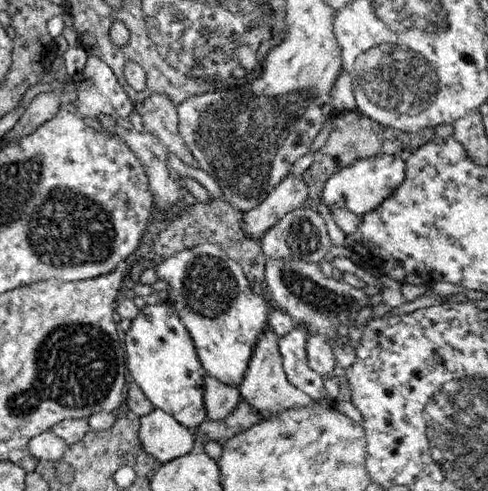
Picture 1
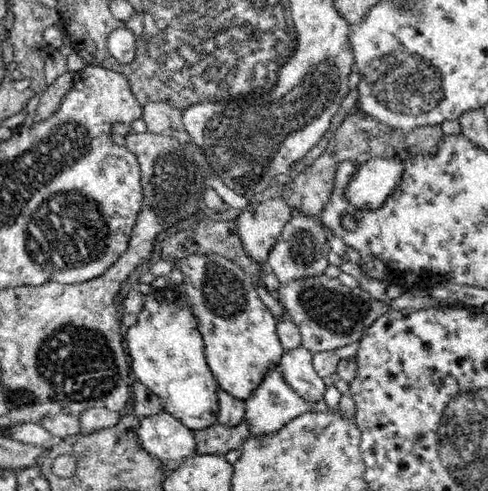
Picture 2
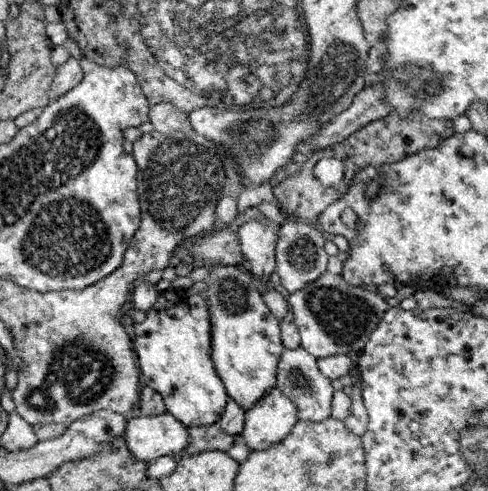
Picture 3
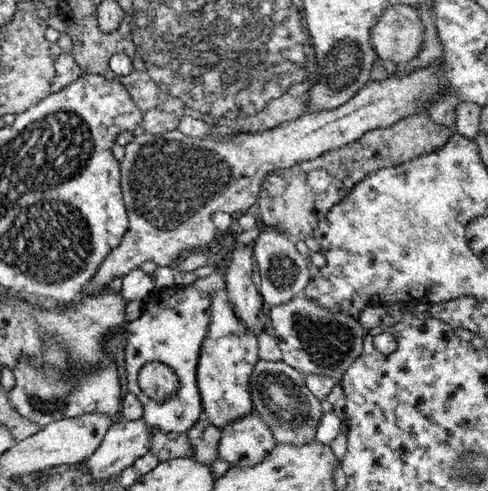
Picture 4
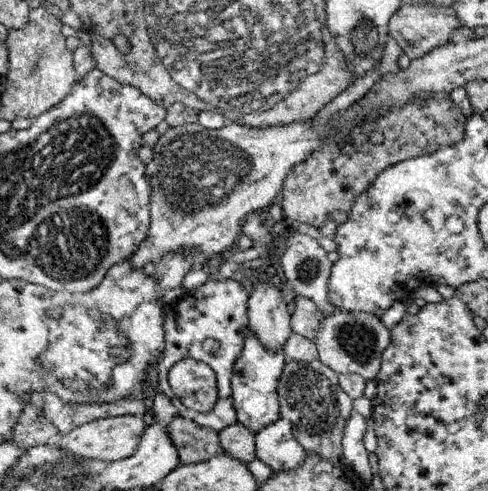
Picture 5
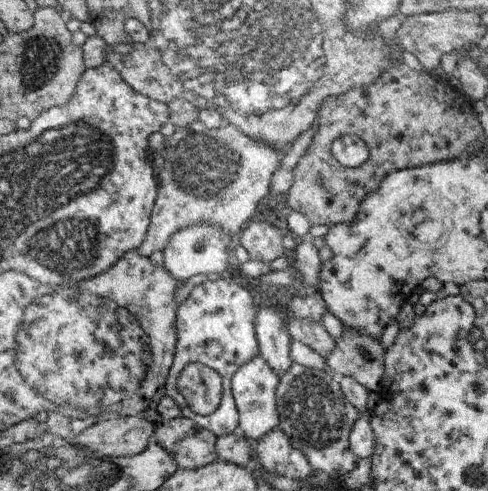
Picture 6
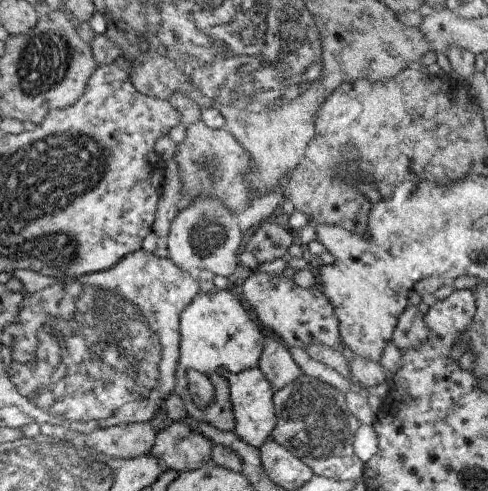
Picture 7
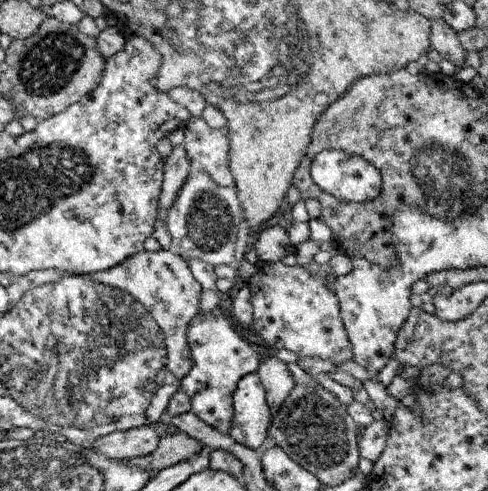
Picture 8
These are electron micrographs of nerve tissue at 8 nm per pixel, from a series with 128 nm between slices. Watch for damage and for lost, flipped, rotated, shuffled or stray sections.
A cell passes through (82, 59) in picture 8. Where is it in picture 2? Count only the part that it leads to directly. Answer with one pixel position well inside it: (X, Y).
(24, 77)

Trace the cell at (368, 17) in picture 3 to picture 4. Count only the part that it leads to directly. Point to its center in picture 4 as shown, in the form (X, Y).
(396, 37)

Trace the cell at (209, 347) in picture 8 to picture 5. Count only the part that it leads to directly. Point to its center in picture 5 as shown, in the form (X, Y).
(218, 310)

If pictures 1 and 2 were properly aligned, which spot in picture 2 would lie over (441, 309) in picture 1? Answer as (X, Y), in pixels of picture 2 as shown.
(440, 307)

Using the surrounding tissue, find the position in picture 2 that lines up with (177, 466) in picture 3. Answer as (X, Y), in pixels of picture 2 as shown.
(182, 470)

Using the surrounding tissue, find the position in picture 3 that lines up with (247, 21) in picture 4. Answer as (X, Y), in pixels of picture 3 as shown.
(257, 11)

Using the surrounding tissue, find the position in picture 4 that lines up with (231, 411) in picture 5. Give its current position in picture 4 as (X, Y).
(200, 415)

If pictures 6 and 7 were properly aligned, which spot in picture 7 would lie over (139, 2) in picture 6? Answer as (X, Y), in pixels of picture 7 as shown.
(139, 2)

